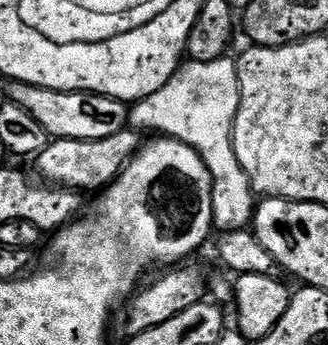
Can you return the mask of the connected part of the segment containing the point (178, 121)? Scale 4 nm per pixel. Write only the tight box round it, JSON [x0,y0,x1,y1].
[128,56,258,232]

